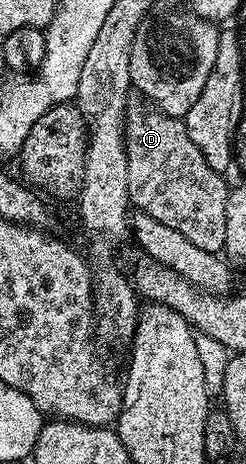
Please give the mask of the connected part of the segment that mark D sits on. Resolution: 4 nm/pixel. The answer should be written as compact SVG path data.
M131 99L126 106L126 126L124 139L126 142L126 167L134 170L130 173L130 199L133 207L139 212L146 212L152 218L180 230L188 242L196 242L209 252L221 253L226 247L224 230L226 229L226 211L230 188L225 184L223 173L212 170L208 162L204 162L204 154L196 150L196 142L188 138L185 123L177 116L164 114L160 109L145 99Z

